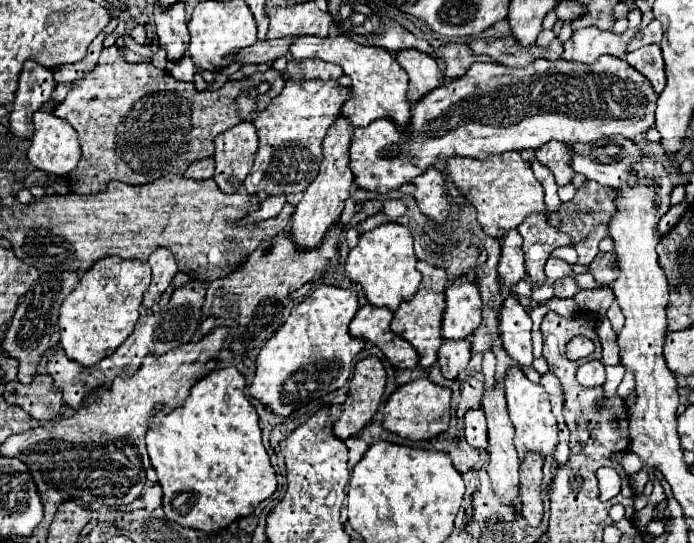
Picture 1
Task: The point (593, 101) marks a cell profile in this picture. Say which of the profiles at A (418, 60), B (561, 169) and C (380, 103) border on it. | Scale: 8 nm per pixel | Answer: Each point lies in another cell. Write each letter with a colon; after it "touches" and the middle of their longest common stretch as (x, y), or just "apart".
A: touches (428, 92)
B: touches (553, 140)
C: touches (391, 120)

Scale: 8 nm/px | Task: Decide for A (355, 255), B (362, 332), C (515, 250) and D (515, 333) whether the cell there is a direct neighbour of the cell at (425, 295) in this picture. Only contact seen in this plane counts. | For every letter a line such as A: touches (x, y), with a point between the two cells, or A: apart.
A: touches (416, 290)
B: touches (404, 339)
C: apart
D: apart

